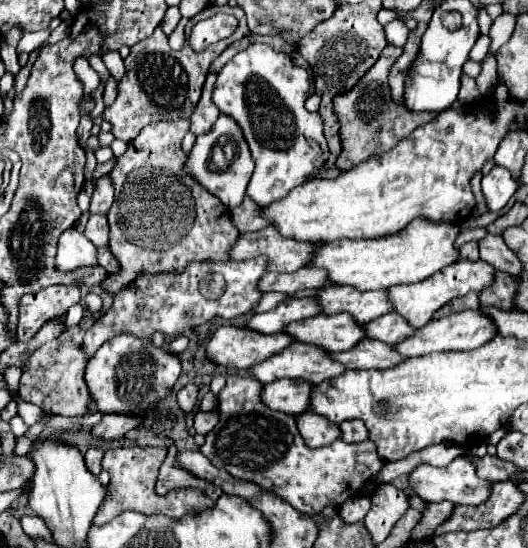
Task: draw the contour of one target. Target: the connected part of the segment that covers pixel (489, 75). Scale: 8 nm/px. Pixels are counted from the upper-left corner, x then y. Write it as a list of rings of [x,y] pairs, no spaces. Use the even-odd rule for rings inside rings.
[[[486,56],[482,60],[482,72],[480,76],[476,78],[476,84],[478,88],[490,88],[494,90],[494,84],[496,84],[496,64],[494,64],[494,56]]]

